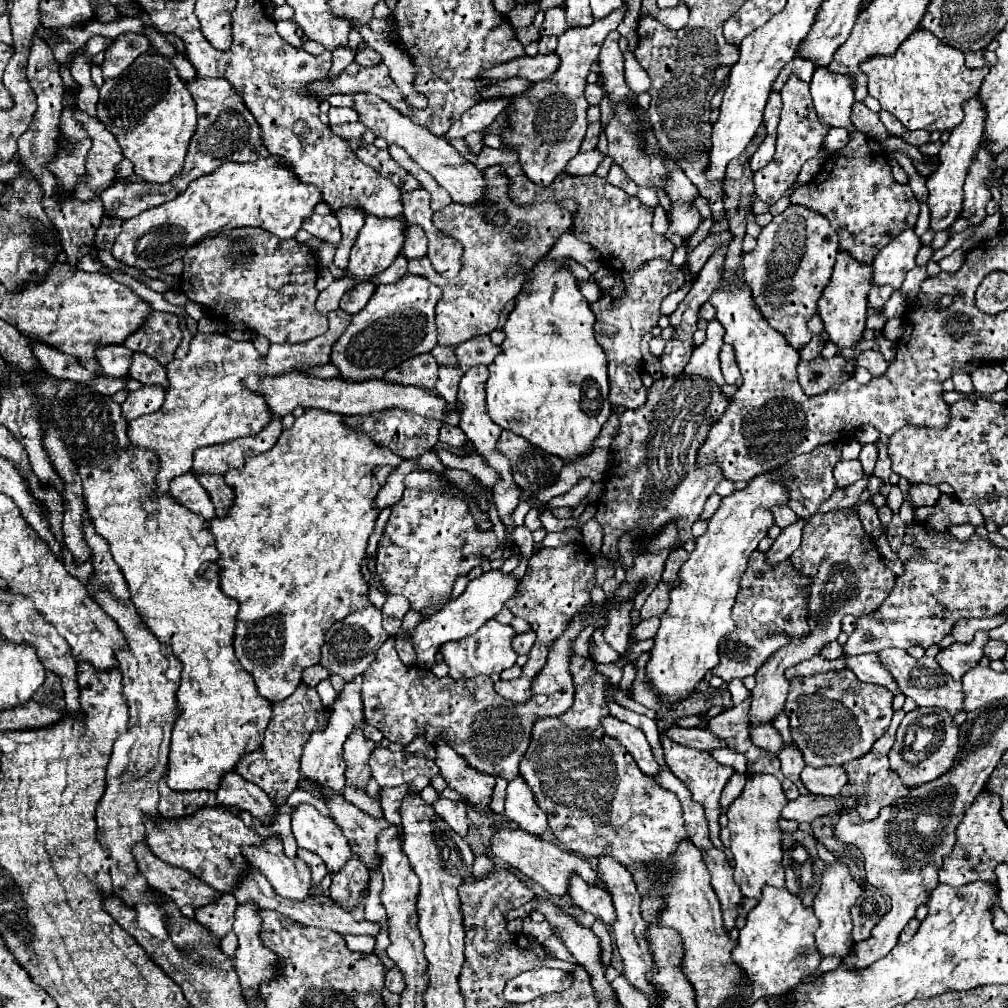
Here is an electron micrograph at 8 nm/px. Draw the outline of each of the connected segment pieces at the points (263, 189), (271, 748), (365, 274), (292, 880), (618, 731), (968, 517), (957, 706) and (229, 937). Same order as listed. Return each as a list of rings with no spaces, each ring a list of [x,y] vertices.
[[[274,156],[260,158],[250,164],[226,162],[212,174],[190,182],[188,190],[174,200],[150,208],[138,218],[134,216],[132,220],[126,220],[122,224],[122,232],[114,240],[112,256],[124,266],[148,270],[172,264],[182,258],[194,242],[232,228],[256,226],[278,238],[294,238],[318,202],[322,202],[322,196],[316,186],[302,184],[294,172],[280,166]]]
[[[300,684],[292,696],[272,704],[272,720],[266,728],[266,738],[262,742],[262,748],[244,756],[244,760],[236,766],[236,772],[244,780],[254,782],[258,788],[262,788],[270,796],[270,800],[278,804],[286,804],[288,796],[298,788],[298,764],[300,764],[302,748],[312,732],[320,732],[322,728],[326,728],[328,716],[330,710],[322,706],[316,688]]]
[[[366,214],[366,222],[364,228],[360,230],[360,236],[350,252],[350,264],[348,264],[348,272],[354,276],[356,282],[370,282],[372,276],[382,274],[400,254],[404,244],[404,220],[390,220],[390,218],[376,218]]]
[[[278,836],[268,838],[262,846],[242,848],[242,854],[268,878],[276,894],[292,900],[304,900],[308,896],[310,868],[304,860],[288,858]]]
[[[606,716],[602,720],[602,726],[604,726],[604,732],[612,738],[616,738],[618,742],[622,742],[626,746],[626,750],[632,754],[632,758],[636,760],[638,768],[646,774],[646,776],[658,776],[660,772],[660,766],[656,764],[652,752],[650,752],[650,744],[644,736],[642,730],[614,718],[614,716]]]
[[[942,494],[938,504],[934,504],[934,514],[926,524],[936,528],[936,532],[948,532],[950,524],[974,524],[984,526],[984,516],[978,512],[978,508],[970,508],[968,504],[962,504],[960,500]]]
[[[888,648],[884,652],[878,654],[880,662],[886,666],[886,670],[894,676],[894,680],[898,682],[900,690],[904,696],[912,698],[918,706],[928,706],[928,708],[940,708],[946,710],[950,716],[956,716],[960,712],[964,712],[962,704],[964,704],[964,692],[962,692],[962,682],[954,680],[950,674],[942,672],[942,668],[936,664],[934,658],[912,658],[906,650],[898,650],[898,648]]]
[[[230,931],[224,938],[222,938],[221,942],[221,950],[229,956],[231,959],[234,959],[235,952],[237,949],[237,937],[233,931]]]

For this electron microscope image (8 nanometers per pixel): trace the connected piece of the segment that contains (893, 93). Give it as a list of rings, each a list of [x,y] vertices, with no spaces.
[[[914,30],[896,50],[894,56],[874,56],[860,64],[860,70],[868,78],[868,92],[872,98],[876,98],[882,106],[882,110],[894,114],[908,130],[926,130],[926,132],[950,132],[956,128],[962,118],[962,104],[978,94],[978,88],[986,76],[986,68],[970,70],[964,66],[964,54],[942,44],[932,32],[928,30]]]

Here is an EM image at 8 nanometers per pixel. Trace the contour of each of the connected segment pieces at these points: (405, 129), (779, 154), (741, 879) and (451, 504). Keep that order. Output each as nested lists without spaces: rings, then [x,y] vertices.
[[[354,94],[352,96],[356,102],[356,112],[360,114],[360,120],[378,136],[384,138],[388,144],[398,144],[402,146],[414,162],[418,162],[426,172],[434,176],[434,180],[446,188],[450,198],[458,204],[474,204],[478,206],[484,202],[486,196],[486,180],[482,176],[482,170],[478,170],[474,164],[470,164],[466,158],[462,158],[444,138],[438,138],[430,134],[428,128],[422,128],[414,122],[410,122],[406,116],[402,116],[398,110],[394,110],[388,102],[384,102],[378,96],[370,94]]]
[[[792,76],[792,78],[788,78],[788,82],[784,84],[780,94],[784,100],[784,108],[782,108],[782,116],[780,116],[780,124],[778,124],[776,154],[768,166],[754,172],[756,196],[766,204],[774,204],[784,196],[784,192],[796,182],[796,176],[798,176],[802,164],[820,152],[822,142],[830,130],[830,128],[826,128],[826,124],[822,124],[818,120],[814,108],[812,108],[812,96],[810,96],[806,82]]]
[[[750,774],[746,788],[740,798],[730,804],[728,830],[730,830],[730,852],[734,856],[734,880],[740,884],[746,898],[760,900],[764,886],[782,888],[782,832],[778,818],[782,808],[788,804],[780,782],[770,774]]]
[[[406,488],[402,500],[392,508],[378,542],[376,574],[382,578],[388,594],[402,594],[410,600],[412,610],[422,610],[448,600],[456,578],[480,566],[498,546],[498,538],[492,530],[478,530],[466,498],[438,490]]]

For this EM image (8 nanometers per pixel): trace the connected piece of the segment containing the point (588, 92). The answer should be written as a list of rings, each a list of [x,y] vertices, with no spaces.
[[[597,83],[587,84],[585,88],[585,97],[589,105],[598,105],[601,99],[603,98],[604,92],[598,86]]]

